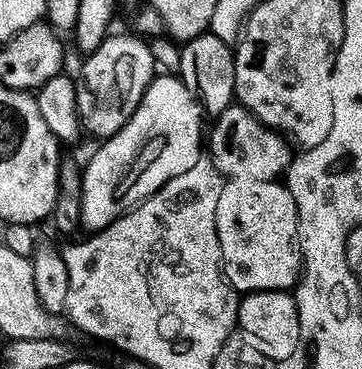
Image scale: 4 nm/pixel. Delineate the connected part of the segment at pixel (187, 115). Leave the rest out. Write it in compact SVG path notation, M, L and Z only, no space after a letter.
M155 74L140 105L130 114L130 120L116 134L109 136L114 142L114 216L117 219L143 203L149 195L155 195L172 177L192 169L203 158L200 143L204 141L204 112L195 92L177 74L174 75Z

